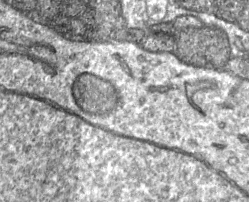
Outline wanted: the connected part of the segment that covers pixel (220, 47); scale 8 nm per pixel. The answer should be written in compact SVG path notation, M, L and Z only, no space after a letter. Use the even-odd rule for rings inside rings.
M207 25L177 30L173 53L188 65L206 69L225 69L231 58L226 33Z

